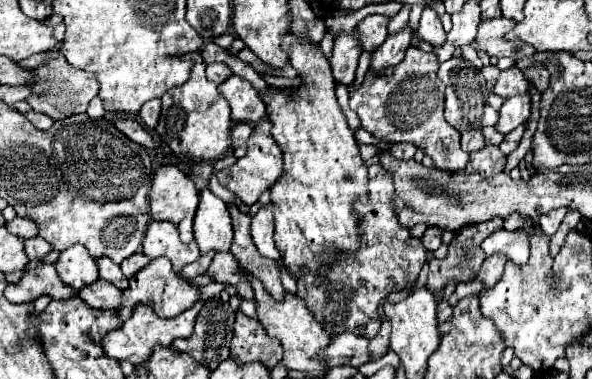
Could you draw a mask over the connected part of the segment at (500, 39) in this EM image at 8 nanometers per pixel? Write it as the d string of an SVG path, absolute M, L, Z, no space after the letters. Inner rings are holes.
M498 17L498 19L486 19L478 25L476 45L478 49L486 51L490 57L512 57L514 61L528 57L534 53L530 45L522 45L522 41L506 41L504 35L514 29L514 21Z

